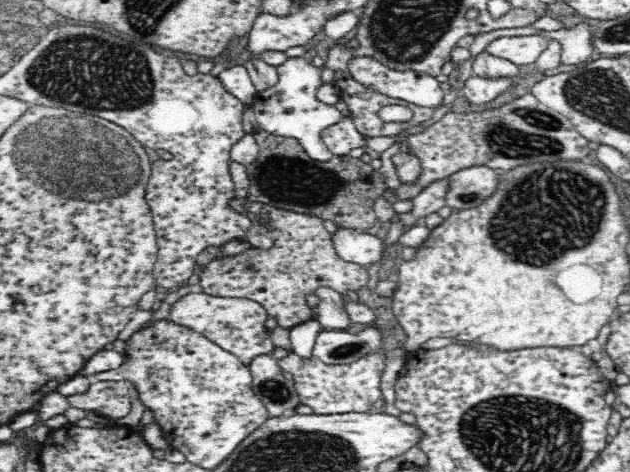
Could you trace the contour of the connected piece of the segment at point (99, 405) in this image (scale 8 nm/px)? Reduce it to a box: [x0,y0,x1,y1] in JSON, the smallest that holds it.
[67,380,131,418]

